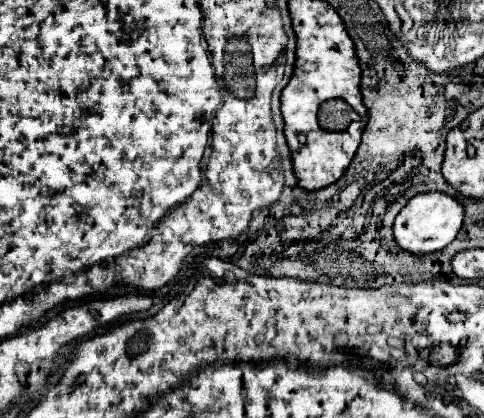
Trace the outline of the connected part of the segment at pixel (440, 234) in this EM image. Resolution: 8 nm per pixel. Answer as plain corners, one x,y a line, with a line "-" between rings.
425,192
413,196
405,204
405,208
397,214
393,224
393,236
395,236
395,244
401,250
415,256
423,256
443,250
449,242
453,242
461,224
463,224
463,206
455,198
441,192

